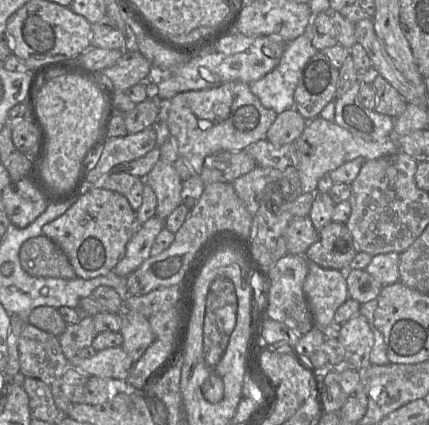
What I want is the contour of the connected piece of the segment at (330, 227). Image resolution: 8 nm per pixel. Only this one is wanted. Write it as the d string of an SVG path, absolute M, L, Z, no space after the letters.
M330 221L317 231L316 241L304 256L322 268L347 272L357 253L346 224Z

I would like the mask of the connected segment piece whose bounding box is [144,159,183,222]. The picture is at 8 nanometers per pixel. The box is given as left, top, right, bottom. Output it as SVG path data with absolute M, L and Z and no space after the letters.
M160 159L144 178L145 183L153 189L157 198L156 215L164 222L180 205L182 180L176 169Z

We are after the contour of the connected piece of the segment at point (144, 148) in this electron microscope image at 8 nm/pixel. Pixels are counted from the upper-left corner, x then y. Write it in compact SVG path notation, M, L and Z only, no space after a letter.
M152 126L134 134L127 134L126 136L122 137L109 138L104 148L102 149L95 168L88 175L89 185L98 185L103 178L111 173L111 169L114 166L136 160L144 156L156 147L156 141L157 134Z

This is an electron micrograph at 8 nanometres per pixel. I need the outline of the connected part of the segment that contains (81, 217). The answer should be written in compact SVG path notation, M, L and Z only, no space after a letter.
M88 187L64 214L45 224L42 233L66 254L78 277L92 279L113 270L136 230L136 212L125 196L102 187Z

